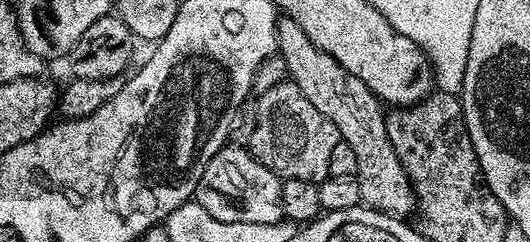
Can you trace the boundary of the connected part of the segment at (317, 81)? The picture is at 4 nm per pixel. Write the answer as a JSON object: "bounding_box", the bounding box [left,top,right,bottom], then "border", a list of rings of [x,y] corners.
{"bounding_box":[277,19,417,219],"border":[[[283,19],[278,26],[277,53],[285,59],[290,80],[302,91],[305,99],[309,99],[309,103],[313,103],[313,107],[337,127],[339,140],[349,143],[349,148],[357,155],[354,178],[359,182],[360,202],[400,219],[406,218],[406,213],[414,214],[417,209],[415,190],[393,151],[393,143],[389,143],[385,109],[379,98],[361,83],[361,79],[349,76],[333,58],[325,55],[325,51],[317,49],[297,23]]]}

